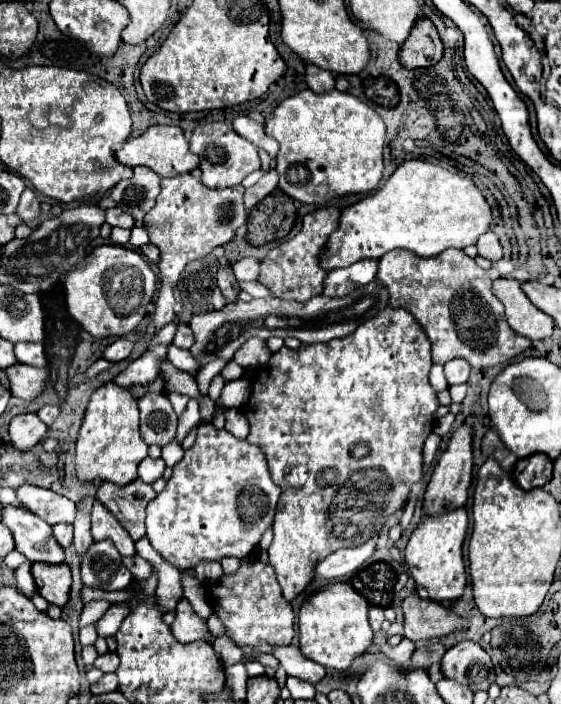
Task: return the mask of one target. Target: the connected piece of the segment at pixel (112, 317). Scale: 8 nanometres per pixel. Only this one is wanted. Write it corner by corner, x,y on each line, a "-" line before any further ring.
100,245
66,275
64,291
70,317
94,339
122,337
146,317
156,291
156,275
138,251
122,245

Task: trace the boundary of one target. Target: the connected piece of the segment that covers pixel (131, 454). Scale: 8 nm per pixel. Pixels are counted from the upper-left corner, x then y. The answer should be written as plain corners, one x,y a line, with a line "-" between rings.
116,383
98,387
88,403
78,441
76,441
76,477
82,483
108,481
114,485
128,485
138,479
138,465
148,455
148,445
138,431
138,405
128,389

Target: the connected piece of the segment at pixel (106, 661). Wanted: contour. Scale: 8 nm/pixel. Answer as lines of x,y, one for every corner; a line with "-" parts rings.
108,651
108,653
104,653
104,655
100,655
96,661
94,661
94,667
98,667
98,669
102,669
104,673
112,673
112,671
116,671
116,667
118,667
118,663
120,663
120,659
118,659
118,655
114,653
114,651

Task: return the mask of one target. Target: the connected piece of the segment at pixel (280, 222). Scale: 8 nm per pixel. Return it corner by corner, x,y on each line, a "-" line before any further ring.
280,189
270,193
262,201
264,209
254,207
248,215
246,241
252,245
264,245
276,239
284,239
296,221
294,201

